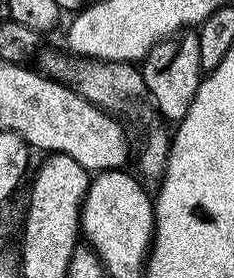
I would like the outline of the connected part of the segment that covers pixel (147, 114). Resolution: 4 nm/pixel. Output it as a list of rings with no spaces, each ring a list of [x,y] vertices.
[[[43,47],[36,56],[36,61],[38,60],[36,68],[42,75],[65,84],[67,88],[73,88],[88,103],[95,104],[97,108],[103,108],[105,112],[109,112],[111,116],[117,116],[127,125],[151,123],[150,137],[146,140],[146,152],[138,156],[139,170],[137,171],[147,181],[148,179],[154,180],[153,182],[161,181],[166,175],[166,163],[170,157],[172,136],[167,125],[161,119],[156,118],[156,109],[142,77],[141,67],[111,60],[87,60],[85,56],[75,56],[61,47],[60,49],[45,48]]]

